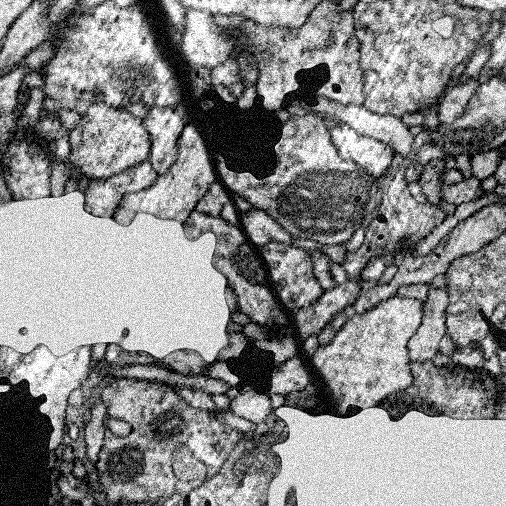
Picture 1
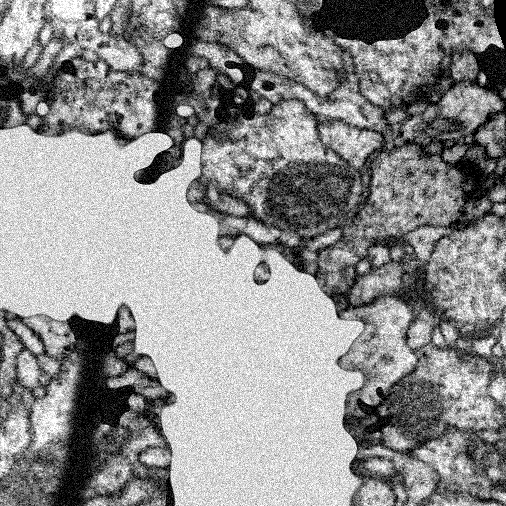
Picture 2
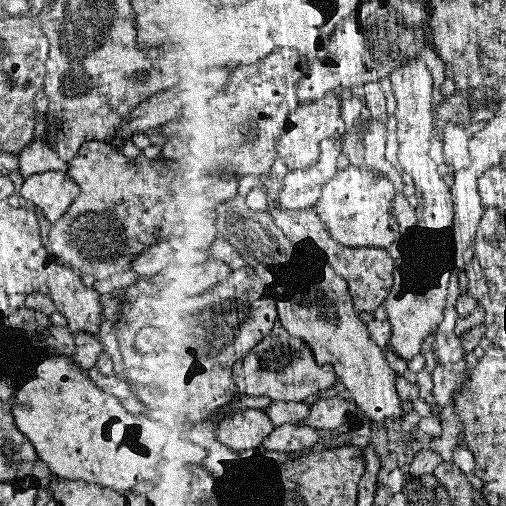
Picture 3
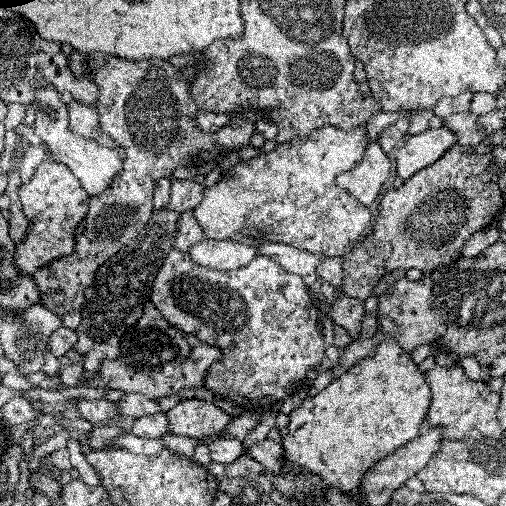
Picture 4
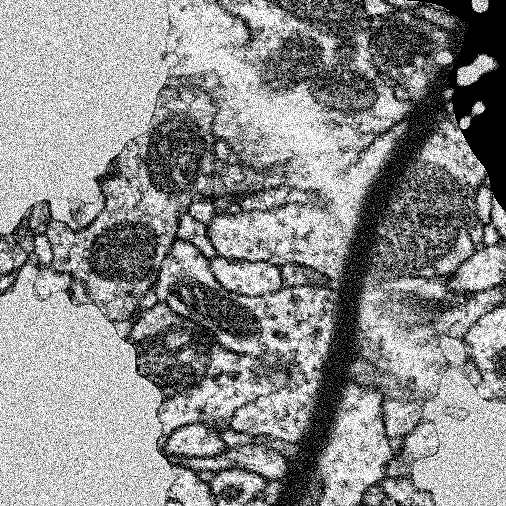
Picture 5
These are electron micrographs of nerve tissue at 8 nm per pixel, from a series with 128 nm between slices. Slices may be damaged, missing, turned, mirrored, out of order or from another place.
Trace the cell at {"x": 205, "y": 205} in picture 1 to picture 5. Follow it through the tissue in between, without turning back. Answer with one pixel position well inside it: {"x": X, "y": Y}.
{"x": 190, "y": 230}

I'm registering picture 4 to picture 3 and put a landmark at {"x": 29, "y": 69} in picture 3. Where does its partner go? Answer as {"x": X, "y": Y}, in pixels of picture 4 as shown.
{"x": 362, "y": 47}

